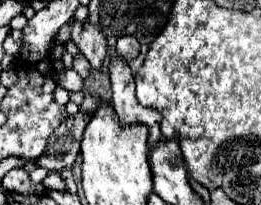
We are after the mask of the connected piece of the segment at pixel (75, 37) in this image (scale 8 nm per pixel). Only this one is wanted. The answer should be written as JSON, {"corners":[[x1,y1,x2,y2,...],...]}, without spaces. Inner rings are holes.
{"corners":[[73,22,69,30,71,30,69,40,81,50,81,54,89,60,89,64,99,70,107,56,105,36,97,30,97,26,87,24,87,22]]}

